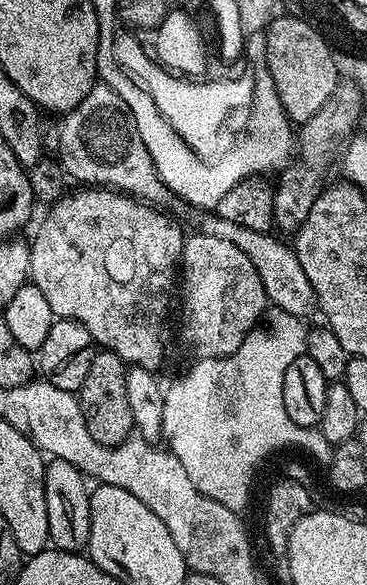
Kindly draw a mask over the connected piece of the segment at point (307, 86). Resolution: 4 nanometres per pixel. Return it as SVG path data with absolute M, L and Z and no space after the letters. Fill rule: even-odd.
M298 21L271 22L265 30L267 34L267 66L273 77L273 87L285 107L287 117L292 123L302 123L313 119L325 103L329 103L334 69L331 58L322 41L312 33L309 26Z

